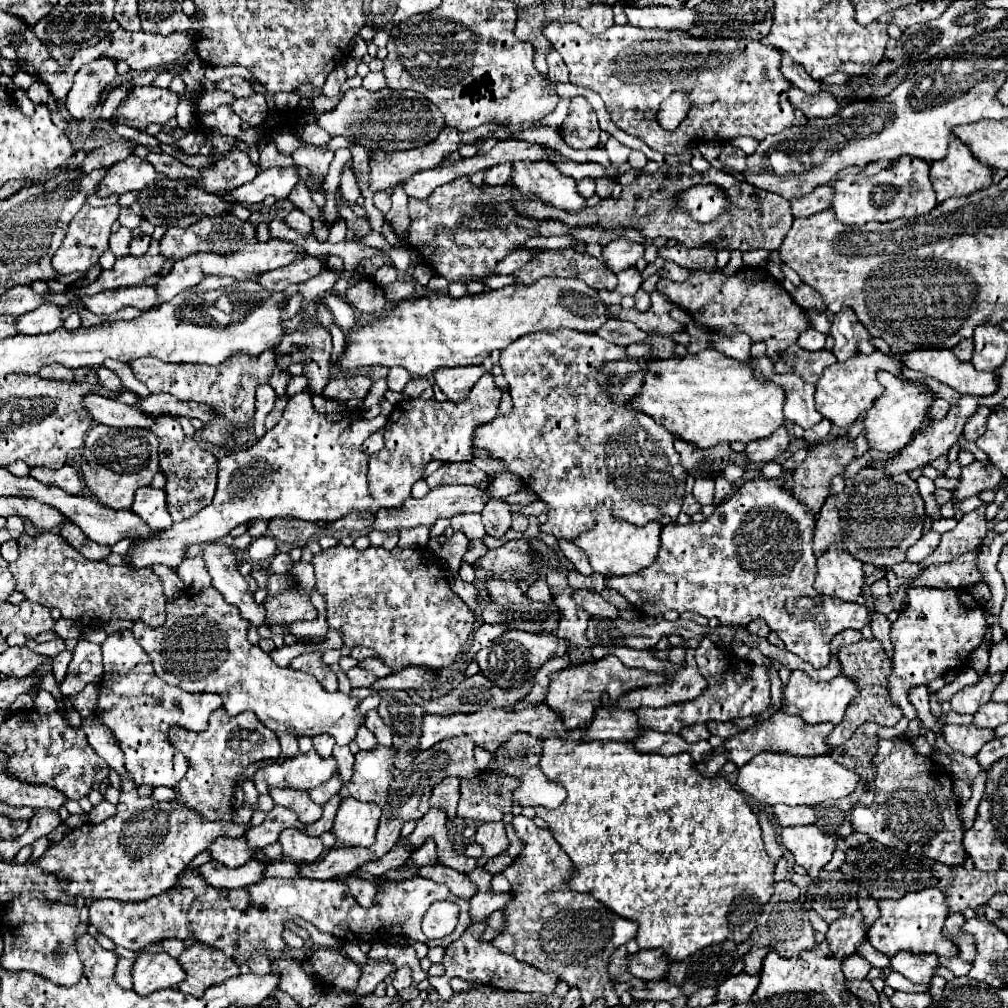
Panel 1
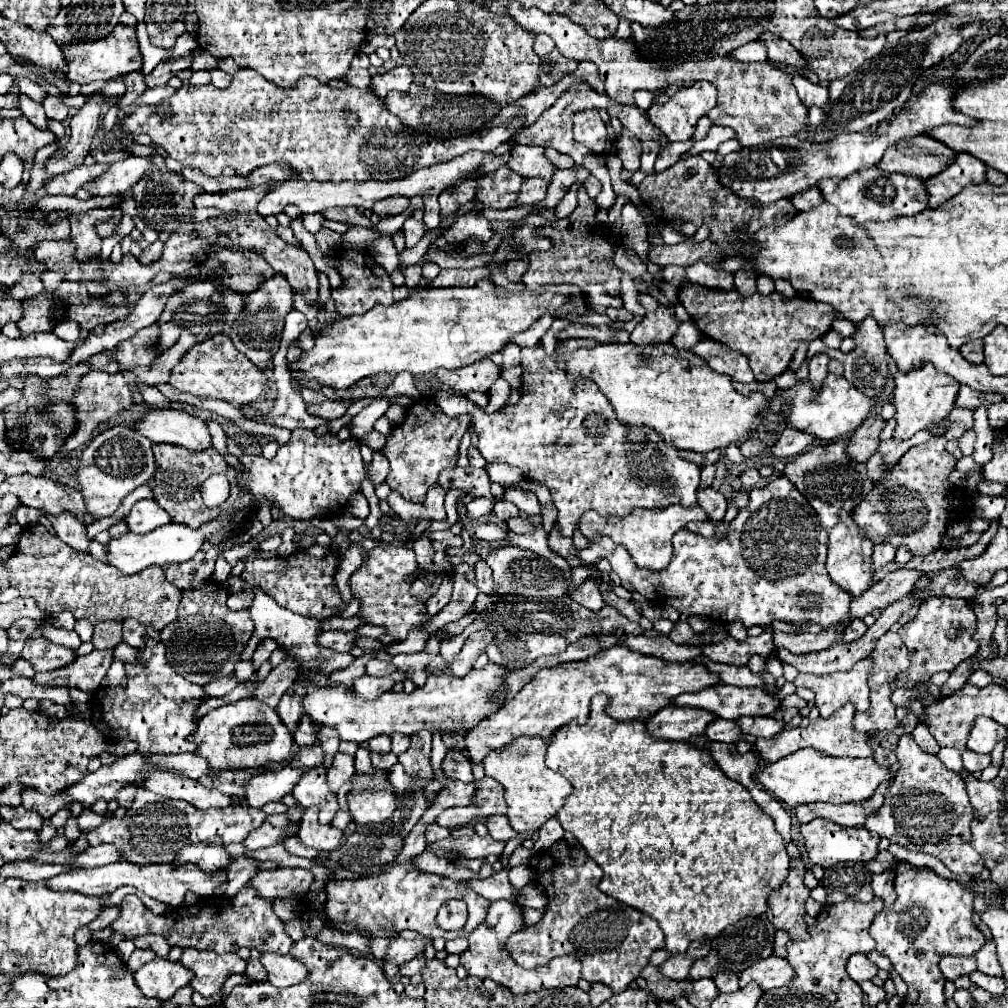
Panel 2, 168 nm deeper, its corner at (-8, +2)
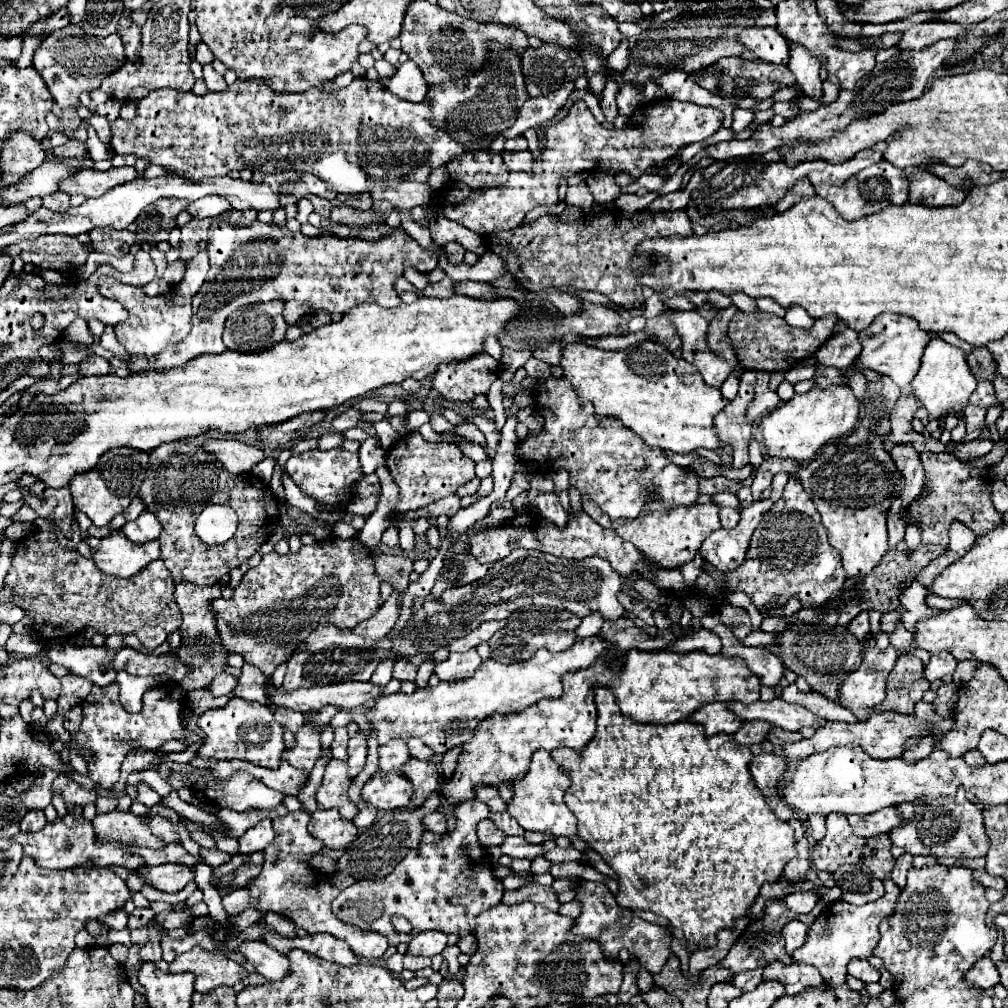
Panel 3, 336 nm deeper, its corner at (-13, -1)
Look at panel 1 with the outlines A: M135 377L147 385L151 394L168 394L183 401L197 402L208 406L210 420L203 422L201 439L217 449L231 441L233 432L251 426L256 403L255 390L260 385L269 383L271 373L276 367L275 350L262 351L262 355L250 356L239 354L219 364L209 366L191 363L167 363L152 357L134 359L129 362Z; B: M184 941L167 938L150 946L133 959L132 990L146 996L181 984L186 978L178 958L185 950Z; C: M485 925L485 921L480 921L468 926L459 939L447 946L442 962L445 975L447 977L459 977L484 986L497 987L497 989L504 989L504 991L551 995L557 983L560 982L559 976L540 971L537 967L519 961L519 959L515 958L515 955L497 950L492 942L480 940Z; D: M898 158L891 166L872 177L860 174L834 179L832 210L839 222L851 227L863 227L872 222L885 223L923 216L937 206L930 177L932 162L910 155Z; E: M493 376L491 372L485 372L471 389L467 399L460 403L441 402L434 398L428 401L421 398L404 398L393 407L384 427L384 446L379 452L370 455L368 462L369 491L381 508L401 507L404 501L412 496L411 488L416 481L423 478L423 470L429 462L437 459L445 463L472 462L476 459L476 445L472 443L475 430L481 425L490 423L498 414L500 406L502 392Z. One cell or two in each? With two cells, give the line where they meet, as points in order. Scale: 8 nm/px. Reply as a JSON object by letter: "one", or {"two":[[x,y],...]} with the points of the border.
{"A":"one","B":{"two":[[149,949],[166,952],[177,959]]},"C":"one","D":"one","E":"one"}

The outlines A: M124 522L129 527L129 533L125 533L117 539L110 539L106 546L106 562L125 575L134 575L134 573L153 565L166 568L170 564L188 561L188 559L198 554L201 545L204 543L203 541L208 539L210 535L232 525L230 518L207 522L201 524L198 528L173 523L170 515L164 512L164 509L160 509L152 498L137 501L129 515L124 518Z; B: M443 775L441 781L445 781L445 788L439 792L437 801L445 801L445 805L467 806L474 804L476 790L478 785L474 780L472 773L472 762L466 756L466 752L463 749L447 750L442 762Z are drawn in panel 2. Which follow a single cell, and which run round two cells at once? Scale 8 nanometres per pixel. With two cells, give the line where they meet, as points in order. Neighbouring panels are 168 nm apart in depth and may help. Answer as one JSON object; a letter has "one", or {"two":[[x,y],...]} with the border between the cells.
{"A":{"two":[[170,522],[148,532],[129,532]]},"B":{"two":[[445,777],[464,782],[471,782],[473,779]]}}

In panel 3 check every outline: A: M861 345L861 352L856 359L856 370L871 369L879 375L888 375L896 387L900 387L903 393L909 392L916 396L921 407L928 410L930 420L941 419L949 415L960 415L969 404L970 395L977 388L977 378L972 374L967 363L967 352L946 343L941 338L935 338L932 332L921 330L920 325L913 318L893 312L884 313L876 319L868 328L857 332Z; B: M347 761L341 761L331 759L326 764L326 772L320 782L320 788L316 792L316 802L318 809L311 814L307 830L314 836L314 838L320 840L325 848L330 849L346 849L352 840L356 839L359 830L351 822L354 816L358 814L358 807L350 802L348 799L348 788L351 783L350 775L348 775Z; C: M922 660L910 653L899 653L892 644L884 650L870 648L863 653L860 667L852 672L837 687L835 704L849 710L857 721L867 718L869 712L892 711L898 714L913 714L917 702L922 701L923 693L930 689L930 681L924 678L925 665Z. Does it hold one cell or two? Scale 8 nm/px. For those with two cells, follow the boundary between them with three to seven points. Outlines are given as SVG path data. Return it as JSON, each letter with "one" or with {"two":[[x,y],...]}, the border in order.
{"A":{"two":[[933,337],[924,347],[918,368],[908,385],[909,389]]},"B":{"two":[[318,809],[333,808],[342,818],[350,821]]},"C":{"two":[[899,653],[886,679],[885,697],[875,707],[876,709]]}}

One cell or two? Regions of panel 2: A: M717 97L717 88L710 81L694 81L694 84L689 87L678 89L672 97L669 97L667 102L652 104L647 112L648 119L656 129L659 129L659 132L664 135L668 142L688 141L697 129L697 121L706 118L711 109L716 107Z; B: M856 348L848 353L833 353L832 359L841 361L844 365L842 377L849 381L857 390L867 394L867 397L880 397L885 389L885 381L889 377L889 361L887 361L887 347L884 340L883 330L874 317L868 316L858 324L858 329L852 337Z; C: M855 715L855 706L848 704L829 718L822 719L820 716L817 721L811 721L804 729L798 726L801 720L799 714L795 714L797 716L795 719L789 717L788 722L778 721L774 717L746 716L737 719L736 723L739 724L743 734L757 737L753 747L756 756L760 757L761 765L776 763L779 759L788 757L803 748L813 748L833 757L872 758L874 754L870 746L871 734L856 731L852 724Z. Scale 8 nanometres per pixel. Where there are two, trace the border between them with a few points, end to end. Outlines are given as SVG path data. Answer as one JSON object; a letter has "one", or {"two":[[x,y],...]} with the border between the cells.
{"A":"one","B":"one","C":{"two":[[797,726],[783,729],[773,736],[757,738]]}}

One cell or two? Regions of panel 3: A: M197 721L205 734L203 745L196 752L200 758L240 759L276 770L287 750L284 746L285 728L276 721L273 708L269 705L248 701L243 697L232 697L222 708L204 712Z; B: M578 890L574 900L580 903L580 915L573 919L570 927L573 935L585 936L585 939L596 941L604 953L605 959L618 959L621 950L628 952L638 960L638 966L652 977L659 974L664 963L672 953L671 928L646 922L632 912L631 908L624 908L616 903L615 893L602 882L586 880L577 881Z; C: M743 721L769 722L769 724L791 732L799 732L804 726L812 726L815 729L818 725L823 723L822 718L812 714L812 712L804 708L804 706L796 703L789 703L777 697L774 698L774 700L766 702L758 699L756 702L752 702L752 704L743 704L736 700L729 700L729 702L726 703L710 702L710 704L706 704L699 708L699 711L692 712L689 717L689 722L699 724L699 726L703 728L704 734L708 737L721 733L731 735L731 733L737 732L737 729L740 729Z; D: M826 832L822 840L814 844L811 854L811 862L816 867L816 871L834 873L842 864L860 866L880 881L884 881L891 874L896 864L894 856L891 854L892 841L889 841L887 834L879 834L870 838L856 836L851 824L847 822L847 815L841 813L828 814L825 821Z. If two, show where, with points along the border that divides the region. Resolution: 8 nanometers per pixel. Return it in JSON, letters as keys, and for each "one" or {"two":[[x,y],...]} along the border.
{"A":"one","B":"one","C":{"two":[[725,703],[733,713],[743,720]]},"D":"one"}

